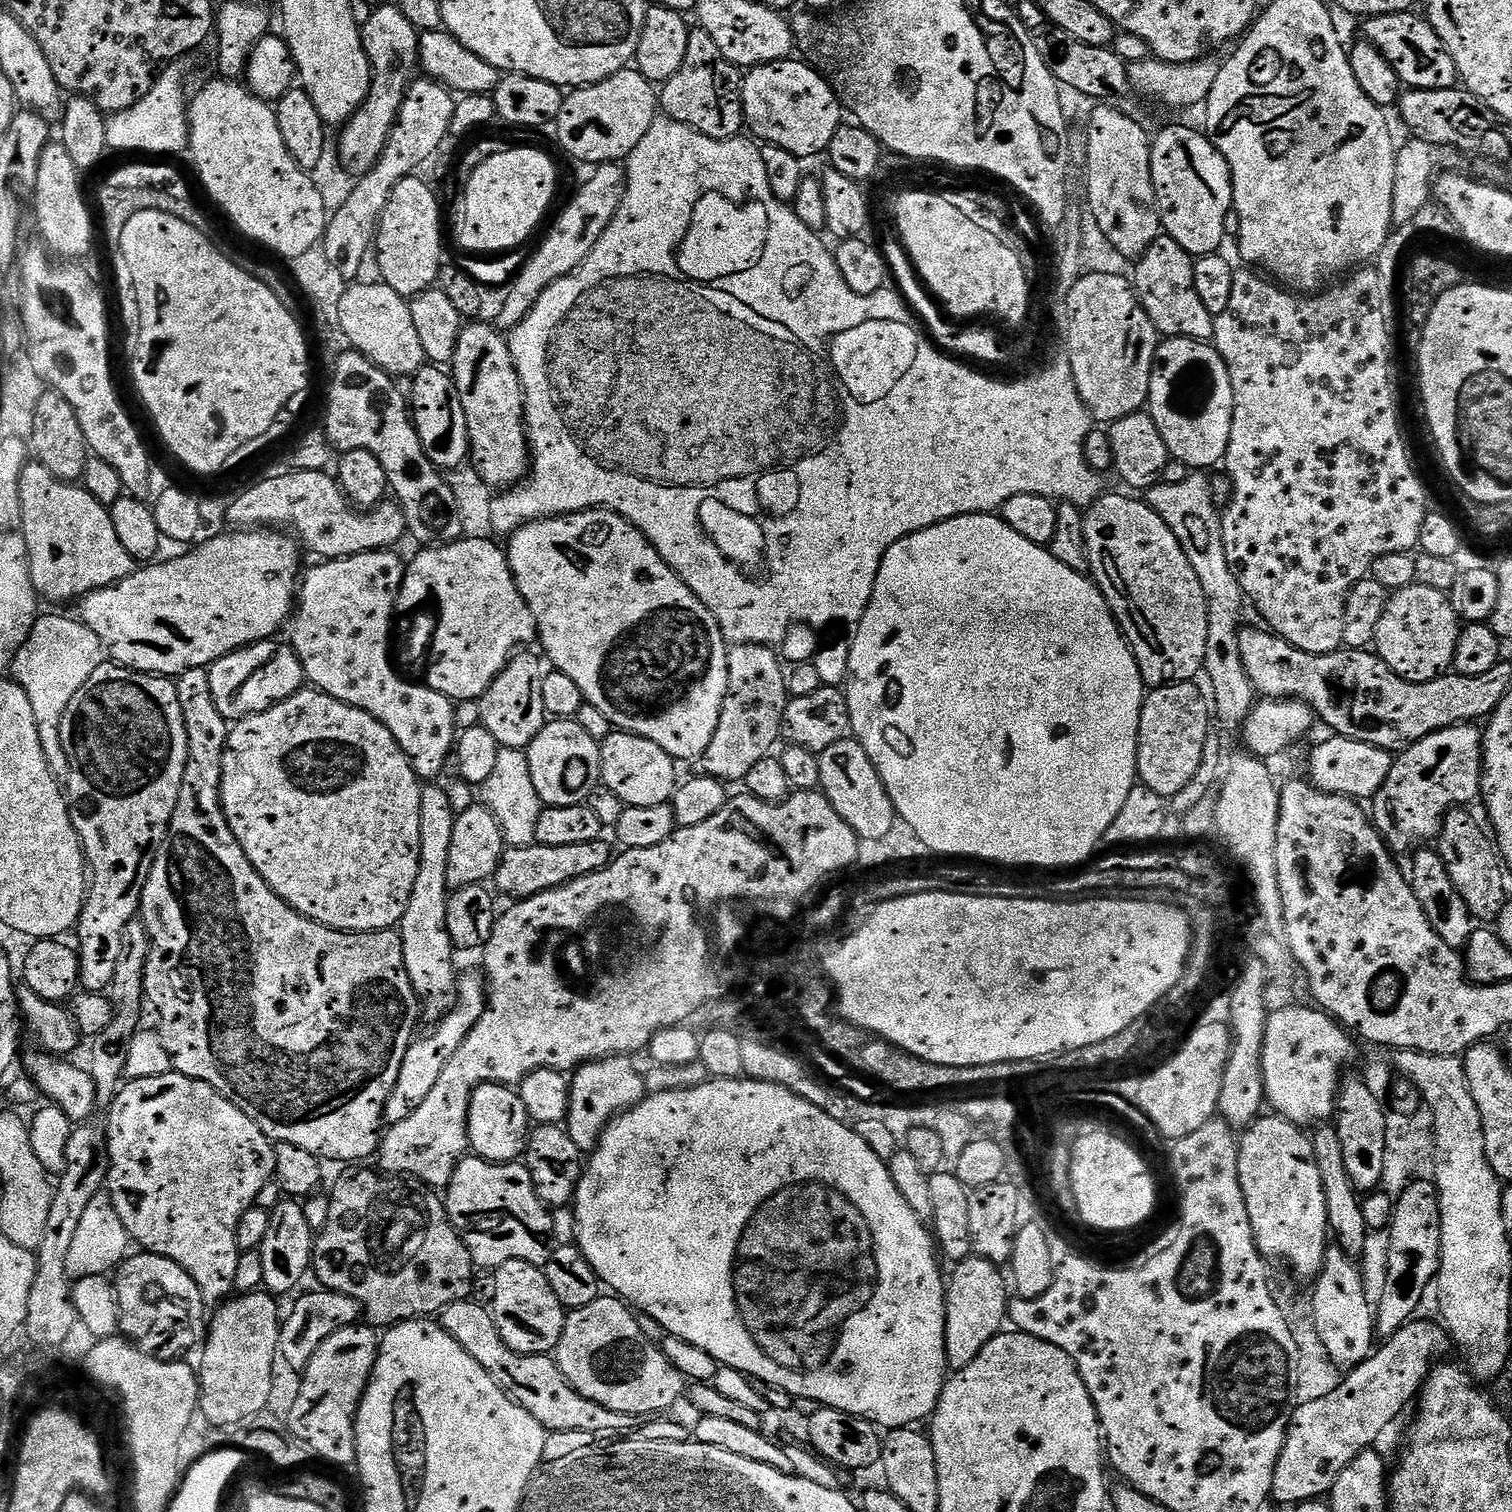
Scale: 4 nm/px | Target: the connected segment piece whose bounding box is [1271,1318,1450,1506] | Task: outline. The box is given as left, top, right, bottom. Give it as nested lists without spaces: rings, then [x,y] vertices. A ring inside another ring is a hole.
[[[1413,1319],[1398,1334],[1387,1337],[1384,1344],[1375,1349],[1372,1355],[1357,1364],[1341,1379],[1340,1385],[1332,1389],[1324,1398],[1316,1398],[1305,1404],[1297,1403],[1292,1410],[1288,1423],[1286,1442],[1282,1446],[1282,1454],[1278,1458],[1278,1466],[1274,1470],[1271,1499],[1280,1504],[1295,1506],[1304,1500],[1319,1500],[1327,1497],[1332,1491],[1334,1482],[1358,1454],[1369,1451],[1372,1444],[1404,1412],[1408,1403],[1419,1397],[1424,1381],[1432,1374],[1437,1363],[1445,1359],[1450,1349],[1450,1337],[1443,1323],[1432,1320]]]

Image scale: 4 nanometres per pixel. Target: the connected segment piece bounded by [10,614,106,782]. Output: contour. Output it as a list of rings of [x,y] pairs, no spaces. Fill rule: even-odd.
[[[37,615],[36,624],[30,630],[30,638],[20,647],[10,669],[15,680],[30,698],[34,710],[34,722],[38,722],[38,738],[42,738],[42,750],[54,778],[66,782],[70,778],[70,762],[66,762],[66,750],[62,750],[62,718],[66,706],[86,686],[86,678],[105,663],[106,653],[98,634],[90,630],[79,618],[68,616]]]

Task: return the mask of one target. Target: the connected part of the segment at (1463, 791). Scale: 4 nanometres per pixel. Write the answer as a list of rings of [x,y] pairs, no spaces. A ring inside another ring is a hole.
[[[1475,723],[1438,730],[1422,738],[1417,744],[1409,744],[1393,759],[1386,782],[1371,801],[1370,819],[1393,853],[1401,854],[1400,852],[1406,851],[1407,848],[1415,849],[1417,846],[1427,845],[1439,837],[1440,825],[1449,812],[1463,809],[1472,799],[1480,796],[1481,771],[1482,732]]]

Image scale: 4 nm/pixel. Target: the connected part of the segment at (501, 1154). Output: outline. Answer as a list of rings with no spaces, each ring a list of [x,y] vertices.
[[[483,1084],[472,1092],[468,1107],[468,1143],[471,1151],[491,1164],[519,1161],[528,1147],[530,1121],[519,1091],[506,1084]]]

